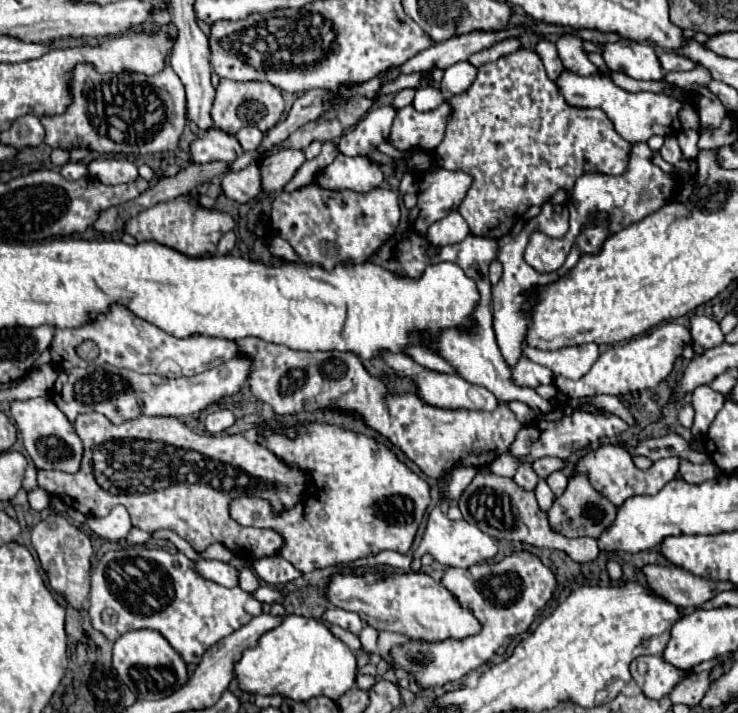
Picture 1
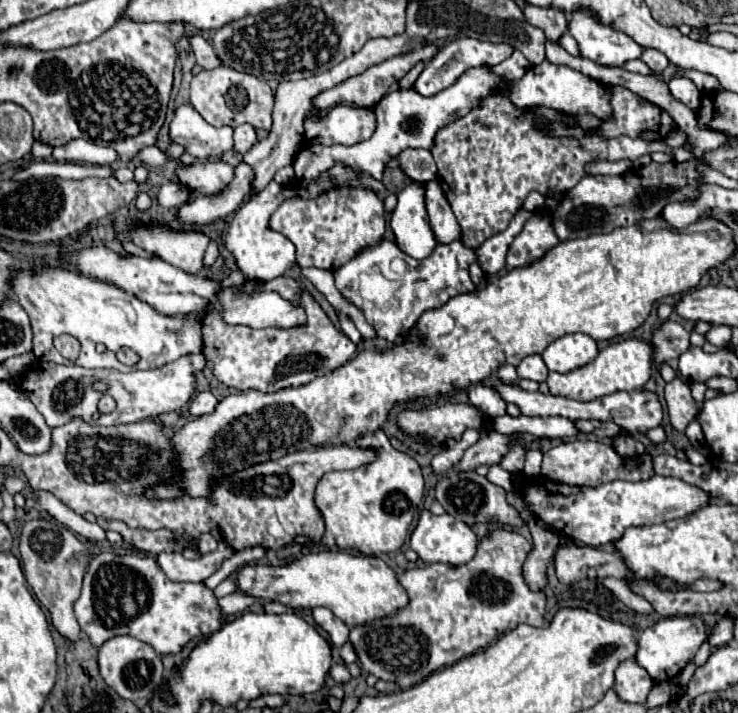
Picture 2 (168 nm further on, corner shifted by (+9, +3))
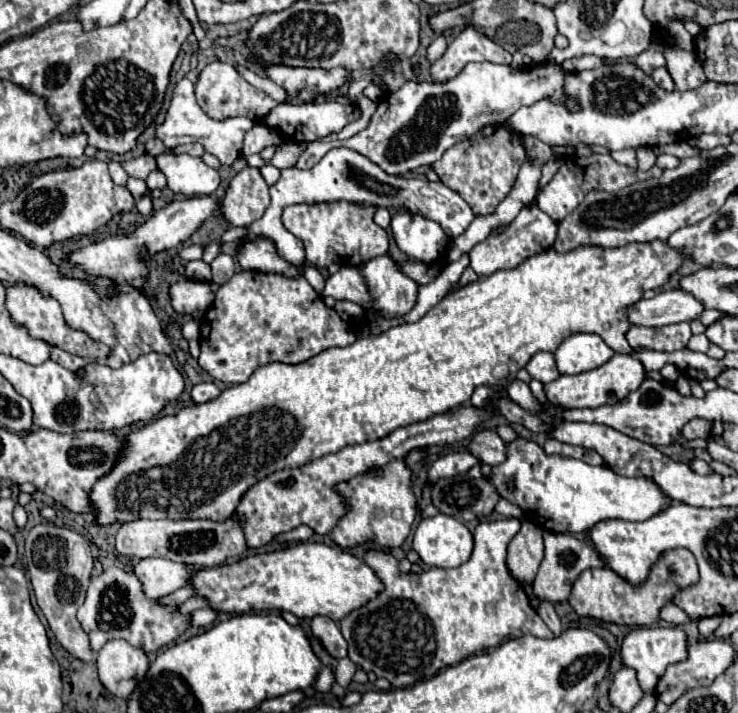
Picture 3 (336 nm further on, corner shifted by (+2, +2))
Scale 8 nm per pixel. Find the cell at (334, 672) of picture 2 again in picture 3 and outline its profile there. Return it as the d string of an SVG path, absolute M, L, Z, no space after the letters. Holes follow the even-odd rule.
M323 666L323 668L319 670L319 674L317 674L317 678L315 678L315 684L313 684L313 688L315 688L317 692L329 692L333 682L335 682L335 676L333 676L333 672L331 672L327 666Z

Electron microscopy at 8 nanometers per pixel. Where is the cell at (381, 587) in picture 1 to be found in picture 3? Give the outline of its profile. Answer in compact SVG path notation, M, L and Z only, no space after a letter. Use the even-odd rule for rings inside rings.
M301 542L283 550L245 556L233 564L199 568L193 570L189 584L193 586L195 596L203 596L207 600L207 606L221 614L245 614L247 610L287 610L297 618L325 616L335 622L341 620L341 616L347 616L353 608L365 604L365 600L371 600L377 592L381 592L381 582L367 564L363 564L357 556L343 552L341 548L333 548L323 542Z

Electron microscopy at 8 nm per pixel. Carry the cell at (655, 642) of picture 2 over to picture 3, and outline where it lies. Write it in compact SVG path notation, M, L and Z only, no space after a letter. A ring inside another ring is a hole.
M635 628L631 630L623 642L621 642L621 664L625 668L635 670L641 690L647 694L653 694L653 688L657 686L657 680L665 674L665 668L677 660L685 660L685 648L687 648L687 636L681 628Z

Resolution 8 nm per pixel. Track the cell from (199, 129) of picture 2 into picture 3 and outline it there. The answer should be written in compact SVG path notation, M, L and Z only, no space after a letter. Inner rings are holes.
M183 76L183 78L177 78L177 82L173 86L171 104L169 104L169 108L165 112L165 120L155 128L155 138L165 142L165 146L169 146L169 148L175 148L175 146L183 144L183 140L195 140L195 142L203 144L209 154L217 156L221 160L221 164L229 166L241 156L243 136L253 126L255 126L255 122L249 120L249 118L243 118L243 116L225 118L225 120L213 120L207 114L203 114L201 108L197 106L197 102L195 102L193 82L187 76Z

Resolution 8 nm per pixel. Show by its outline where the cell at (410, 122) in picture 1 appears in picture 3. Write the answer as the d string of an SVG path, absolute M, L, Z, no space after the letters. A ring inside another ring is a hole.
M469 62L453 80L443 84L409 80L397 92L389 92L381 98L369 128L347 140L311 142L301 154L297 168L313 168L321 156L335 146L347 146L367 156L387 174L405 174L419 166L431 166L453 144L473 136L483 126L501 124L517 108L533 104L533 100L549 96L551 100L569 104L569 108L577 108L577 102L565 98L561 92L565 76L567 70L559 64L537 64L515 70L491 62Z

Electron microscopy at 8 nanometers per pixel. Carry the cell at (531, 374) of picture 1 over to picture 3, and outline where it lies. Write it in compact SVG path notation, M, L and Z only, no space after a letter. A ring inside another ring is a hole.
M539 352L533 356L533 360L529 360L529 364L525 366L525 370L531 374L531 378L547 384L555 378L559 378L559 370L555 366L555 358L549 352Z

